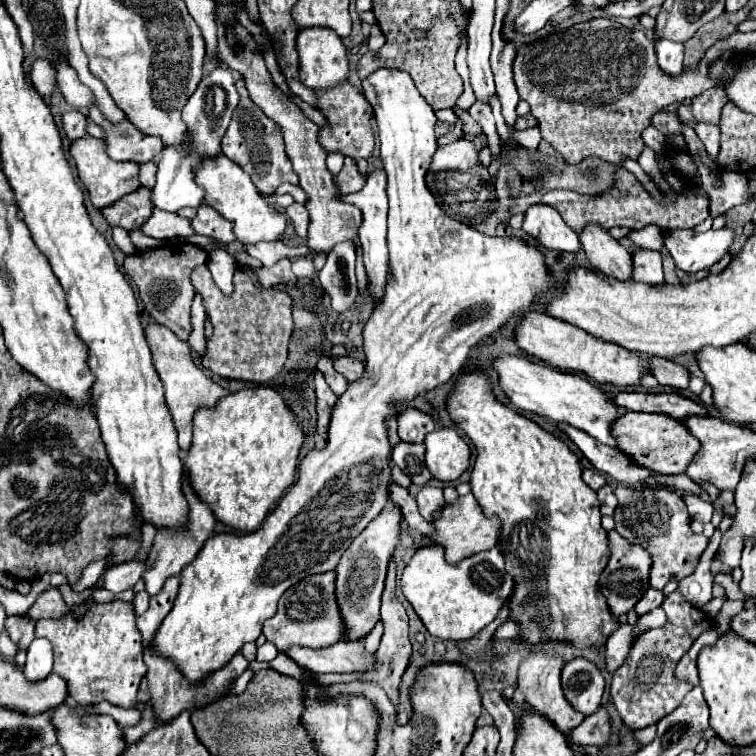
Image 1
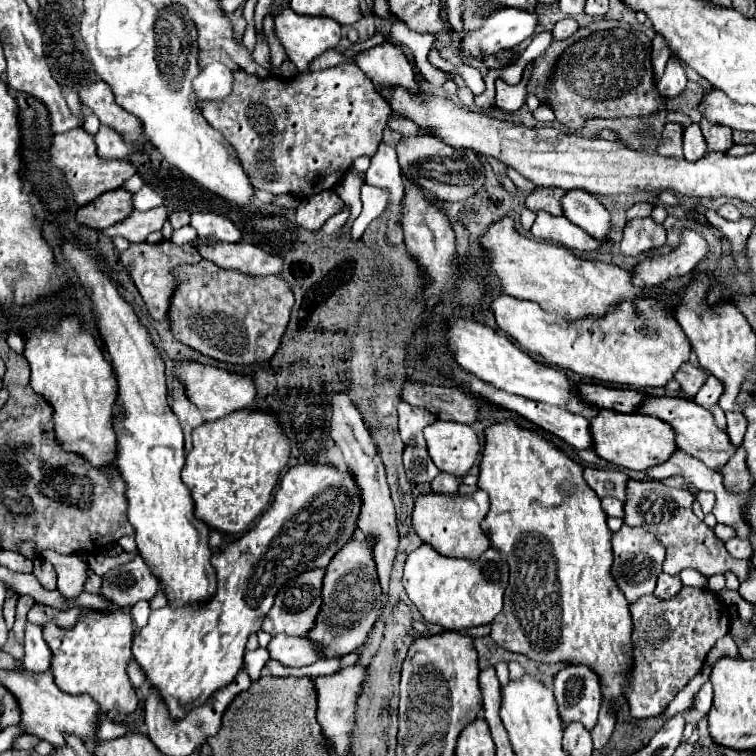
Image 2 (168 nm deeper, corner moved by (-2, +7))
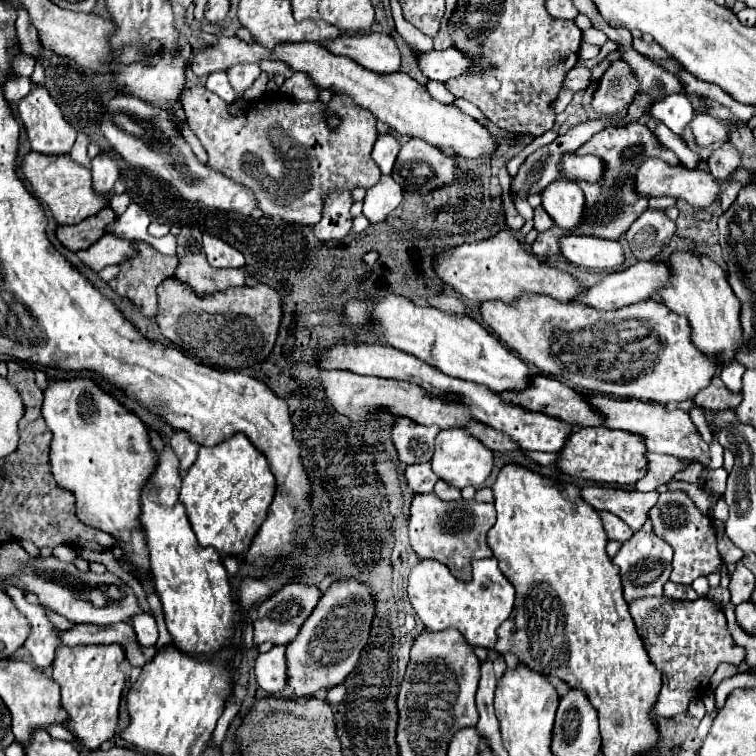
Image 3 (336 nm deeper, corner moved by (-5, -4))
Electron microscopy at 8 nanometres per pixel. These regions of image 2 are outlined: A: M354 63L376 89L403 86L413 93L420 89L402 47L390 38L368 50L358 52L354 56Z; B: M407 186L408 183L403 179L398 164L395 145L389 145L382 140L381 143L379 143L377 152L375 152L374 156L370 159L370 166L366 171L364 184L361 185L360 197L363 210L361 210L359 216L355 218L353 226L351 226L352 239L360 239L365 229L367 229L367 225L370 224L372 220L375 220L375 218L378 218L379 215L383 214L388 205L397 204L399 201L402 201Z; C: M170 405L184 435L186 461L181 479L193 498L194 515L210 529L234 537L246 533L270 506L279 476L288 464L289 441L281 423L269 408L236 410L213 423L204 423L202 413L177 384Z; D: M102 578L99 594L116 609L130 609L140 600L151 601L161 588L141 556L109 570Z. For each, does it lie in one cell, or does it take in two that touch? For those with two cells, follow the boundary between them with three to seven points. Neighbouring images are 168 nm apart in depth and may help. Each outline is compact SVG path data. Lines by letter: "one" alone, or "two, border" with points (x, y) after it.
A: one
B: two, border (364, 183), (382, 187), (388, 193), (388, 204)
C: two, border (203, 423), (191, 432), (191, 449), (186, 453)
D: one

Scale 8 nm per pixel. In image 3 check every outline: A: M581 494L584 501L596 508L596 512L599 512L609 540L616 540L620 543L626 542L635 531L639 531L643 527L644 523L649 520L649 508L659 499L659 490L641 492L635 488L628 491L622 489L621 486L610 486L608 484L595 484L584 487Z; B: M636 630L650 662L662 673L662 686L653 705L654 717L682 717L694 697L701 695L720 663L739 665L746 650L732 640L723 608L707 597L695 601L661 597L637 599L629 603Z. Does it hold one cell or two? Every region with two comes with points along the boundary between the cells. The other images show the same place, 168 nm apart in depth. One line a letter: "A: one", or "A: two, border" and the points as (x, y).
A: two, border (598, 511), (607, 510), (616, 514), (634, 531)
B: one

